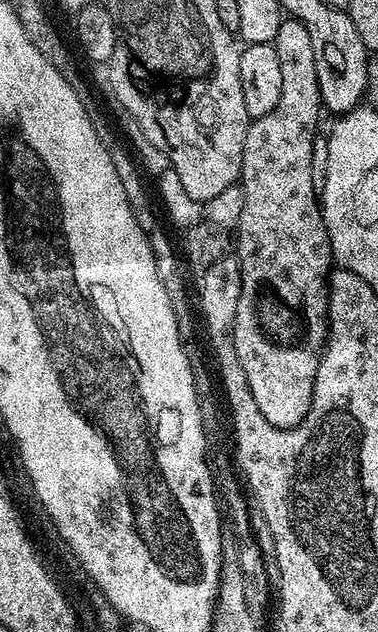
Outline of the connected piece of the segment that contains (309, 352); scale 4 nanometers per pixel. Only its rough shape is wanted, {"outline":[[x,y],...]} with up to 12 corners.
{"outline":[[311,33],[250,122],[231,338],[259,413],[302,423],[335,260],[311,185]]}

